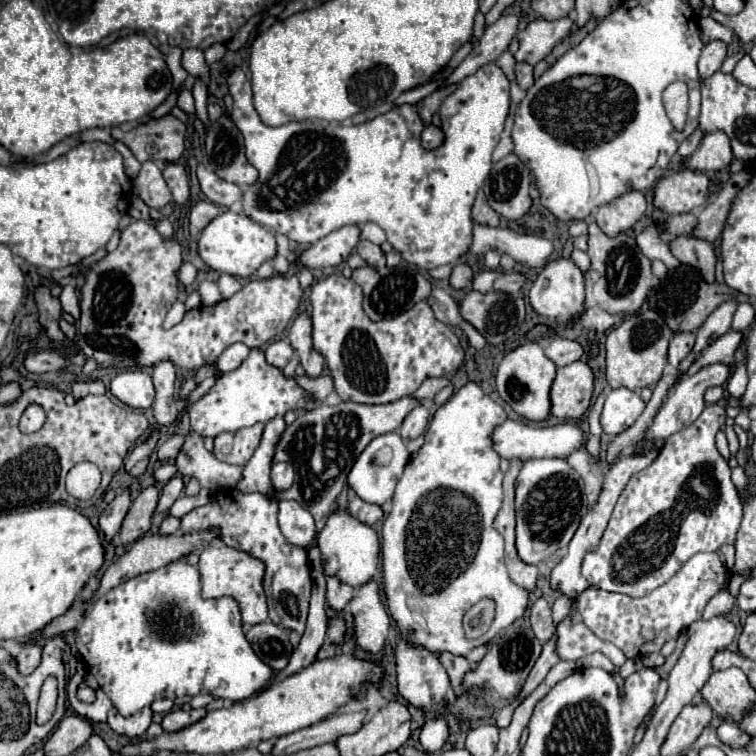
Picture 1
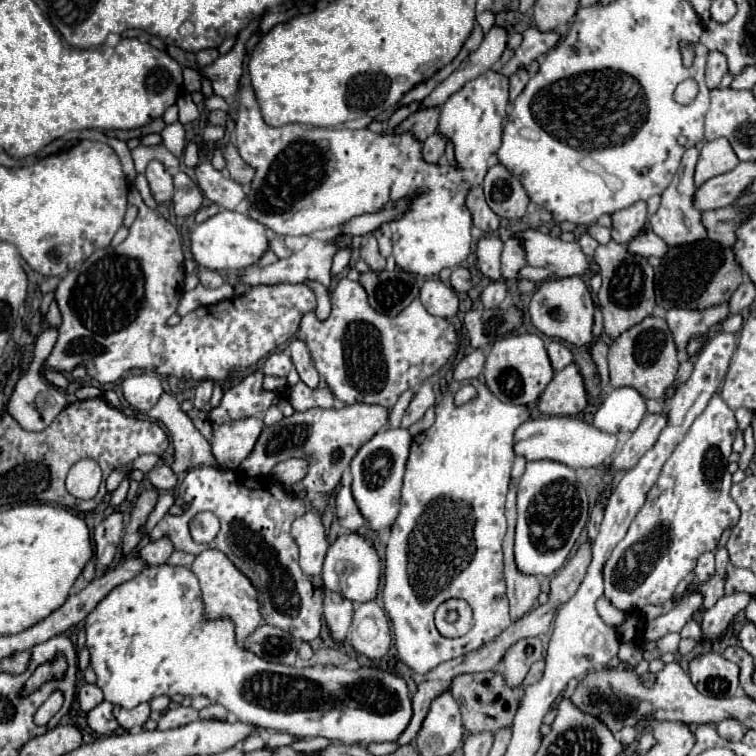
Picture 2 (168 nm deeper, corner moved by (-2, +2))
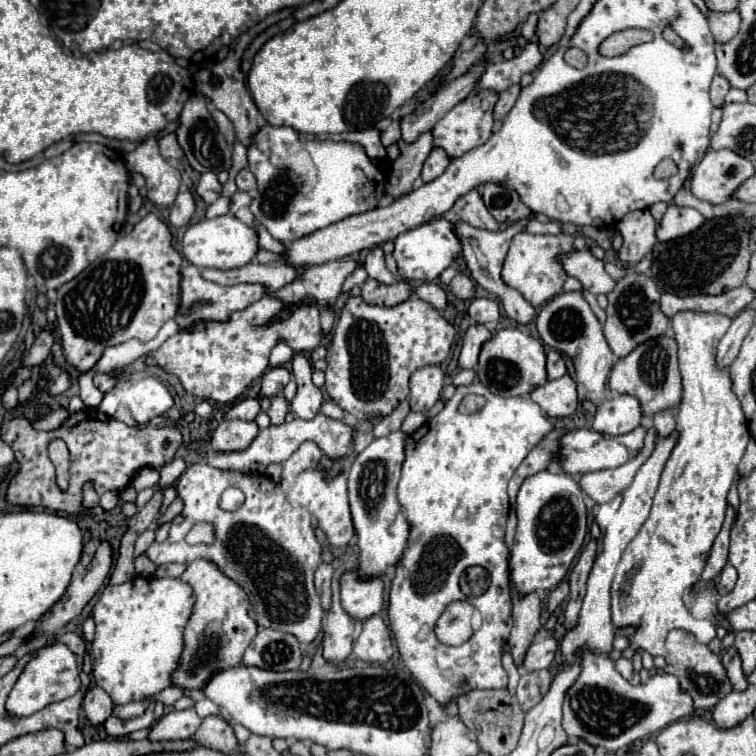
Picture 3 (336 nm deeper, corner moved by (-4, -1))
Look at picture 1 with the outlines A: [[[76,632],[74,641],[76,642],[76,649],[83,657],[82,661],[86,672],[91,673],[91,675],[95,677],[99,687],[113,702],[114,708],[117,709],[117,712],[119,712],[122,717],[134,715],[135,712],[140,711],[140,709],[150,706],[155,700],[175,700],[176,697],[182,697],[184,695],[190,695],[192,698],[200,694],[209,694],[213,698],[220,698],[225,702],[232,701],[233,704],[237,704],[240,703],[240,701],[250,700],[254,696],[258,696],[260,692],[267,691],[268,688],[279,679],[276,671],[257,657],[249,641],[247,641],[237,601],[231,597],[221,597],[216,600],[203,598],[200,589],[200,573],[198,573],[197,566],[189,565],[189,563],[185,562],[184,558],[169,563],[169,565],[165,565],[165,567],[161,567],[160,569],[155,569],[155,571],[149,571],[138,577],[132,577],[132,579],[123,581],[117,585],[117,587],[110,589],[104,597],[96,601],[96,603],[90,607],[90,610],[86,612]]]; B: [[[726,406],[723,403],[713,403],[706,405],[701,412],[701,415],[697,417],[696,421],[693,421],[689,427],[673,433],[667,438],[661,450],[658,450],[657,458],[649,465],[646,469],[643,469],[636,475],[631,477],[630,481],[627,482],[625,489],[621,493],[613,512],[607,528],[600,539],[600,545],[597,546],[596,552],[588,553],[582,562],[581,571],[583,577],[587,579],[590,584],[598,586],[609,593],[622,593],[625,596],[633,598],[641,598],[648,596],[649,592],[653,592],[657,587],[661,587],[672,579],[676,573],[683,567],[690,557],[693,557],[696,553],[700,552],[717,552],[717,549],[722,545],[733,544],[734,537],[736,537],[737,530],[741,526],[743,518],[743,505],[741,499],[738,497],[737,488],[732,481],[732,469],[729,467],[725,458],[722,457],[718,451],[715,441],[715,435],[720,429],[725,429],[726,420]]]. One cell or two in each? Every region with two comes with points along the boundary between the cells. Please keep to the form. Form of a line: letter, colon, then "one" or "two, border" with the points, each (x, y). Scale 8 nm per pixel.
A: one
B: one

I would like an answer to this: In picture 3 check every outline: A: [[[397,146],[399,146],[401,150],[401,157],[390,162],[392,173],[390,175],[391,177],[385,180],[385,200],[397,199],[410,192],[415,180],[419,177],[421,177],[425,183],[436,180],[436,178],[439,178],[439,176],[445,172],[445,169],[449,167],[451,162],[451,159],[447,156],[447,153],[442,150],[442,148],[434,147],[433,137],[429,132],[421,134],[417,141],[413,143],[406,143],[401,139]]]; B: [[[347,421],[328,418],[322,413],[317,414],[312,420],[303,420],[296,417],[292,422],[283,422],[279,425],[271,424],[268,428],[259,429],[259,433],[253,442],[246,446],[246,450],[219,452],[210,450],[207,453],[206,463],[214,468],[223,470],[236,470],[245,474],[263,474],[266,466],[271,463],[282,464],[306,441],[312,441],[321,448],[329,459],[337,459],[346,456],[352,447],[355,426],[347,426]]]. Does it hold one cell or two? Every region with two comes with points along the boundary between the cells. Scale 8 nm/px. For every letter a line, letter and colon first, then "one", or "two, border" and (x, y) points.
A: two, border (434, 147), (424, 159), (420, 176)
B: one

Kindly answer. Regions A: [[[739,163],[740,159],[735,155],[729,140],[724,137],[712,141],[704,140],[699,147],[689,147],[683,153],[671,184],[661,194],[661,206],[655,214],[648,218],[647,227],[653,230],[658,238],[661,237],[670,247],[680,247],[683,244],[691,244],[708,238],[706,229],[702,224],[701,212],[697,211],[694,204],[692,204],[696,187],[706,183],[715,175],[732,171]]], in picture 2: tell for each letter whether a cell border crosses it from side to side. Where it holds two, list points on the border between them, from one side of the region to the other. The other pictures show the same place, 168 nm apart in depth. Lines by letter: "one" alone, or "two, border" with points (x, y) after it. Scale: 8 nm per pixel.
A: two, border (699, 147), (693, 173), (693, 181), (696, 186)

